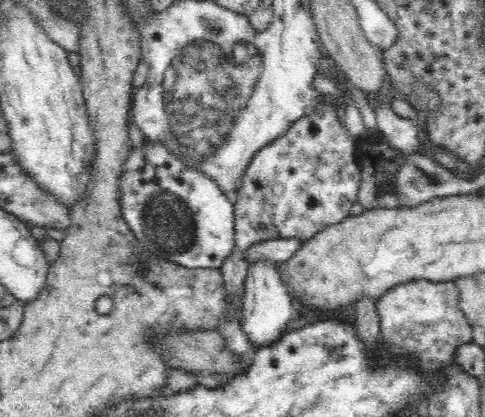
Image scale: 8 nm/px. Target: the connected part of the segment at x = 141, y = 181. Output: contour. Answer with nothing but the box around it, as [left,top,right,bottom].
[121,141,235,269]

